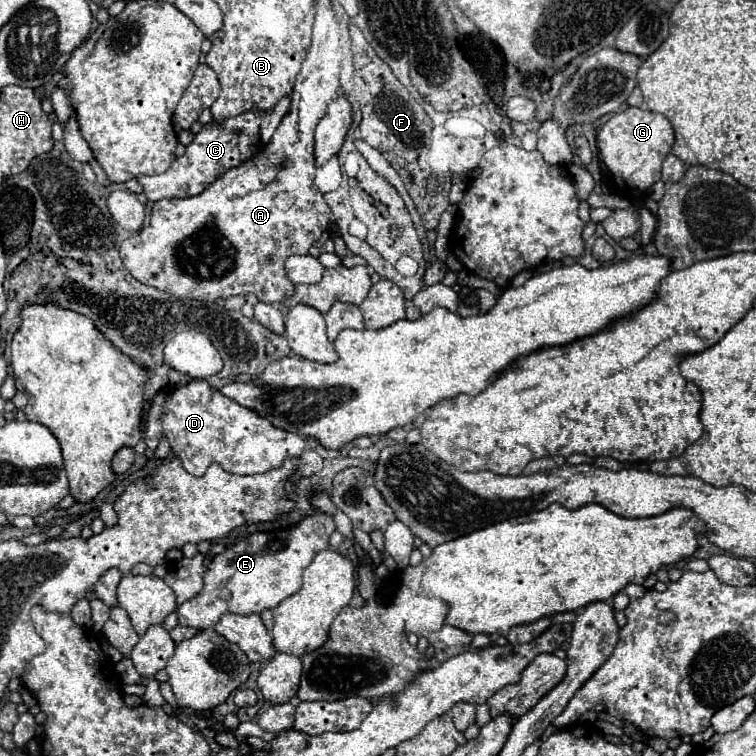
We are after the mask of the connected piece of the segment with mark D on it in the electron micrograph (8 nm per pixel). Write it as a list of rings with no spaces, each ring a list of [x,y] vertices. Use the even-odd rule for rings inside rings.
[[[193,379],[177,387],[165,399],[161,423],[163,435],[171,443],[173,457],[181,459],[183,469],[195,477],[203,477],[211,465],[221,465],[233,475],[267,473],[279,469],[285,459],[297,457],[305,449],[303,437],[275,429],[269,421],[255,417],[255,413],[221,395],[219,389],[203,379]]]

